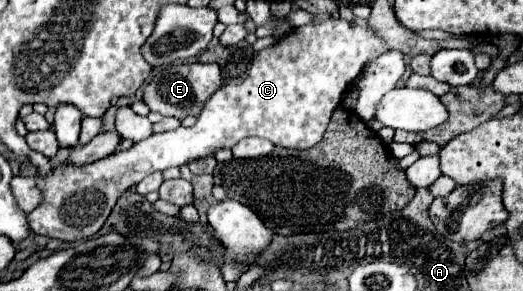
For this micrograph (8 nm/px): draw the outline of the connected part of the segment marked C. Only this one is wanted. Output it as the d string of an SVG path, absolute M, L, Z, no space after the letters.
M329 18L325 22L309 22L305 26L293 28L287 36L277 40L277 44L255 54L251 72L241 84L223 84L203 106L195 126L191 128L179 126L169 132L153 134L151 138L133 144L129 150L101 158L87 166L63 164L55 168L55 172L47 178L37 176L37 186L41 188L45 200L39 204L39 208L29 212L29 226L31 230L35 230L35 234L57 238L63 242L77 242L91 238L105 224L117 198L127 188L143 180L147 174L155 170L167 170L171 166L185 166L191 160L199 160L209 154L213 156L219 150L231 150L239 140L249 136L267 138L281 148L293 148L293 150L313 148L323 138L329 118L333 110L339 106L341 94L355 82L355 76L359 76L359 72L363 72L363 68L371 64L371 60L379 58L383 52L387 50L385 40L381 36L375 36L375 32L369 26L359 26L343 18Z

